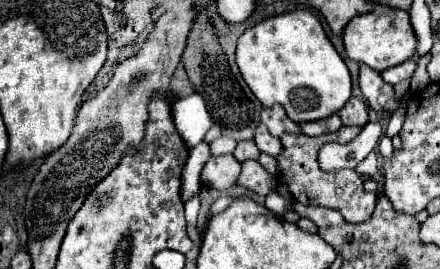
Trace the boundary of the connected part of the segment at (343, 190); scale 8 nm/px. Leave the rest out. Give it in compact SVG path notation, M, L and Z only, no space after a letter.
M341 126L337 132L323 134L323 136L301 136L301 134L285 134L281 136L283 142L283 154L277 156L277 170L279 170L279 180L281 184L289 190L289 194L309 206L325 206L341 212L341 216L347 222L365 222L375 210L377 204L377 194L371 194L363 188L363 176L357 170L339 170L339 172L323 172L317 164L317 150L325 142L349 142L353 140L363 128L361 126Z

